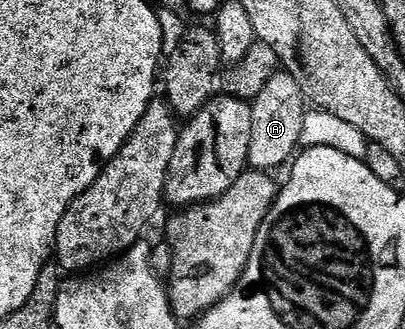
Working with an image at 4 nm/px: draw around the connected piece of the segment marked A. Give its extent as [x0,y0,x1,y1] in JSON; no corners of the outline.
[248,73,307,172]

